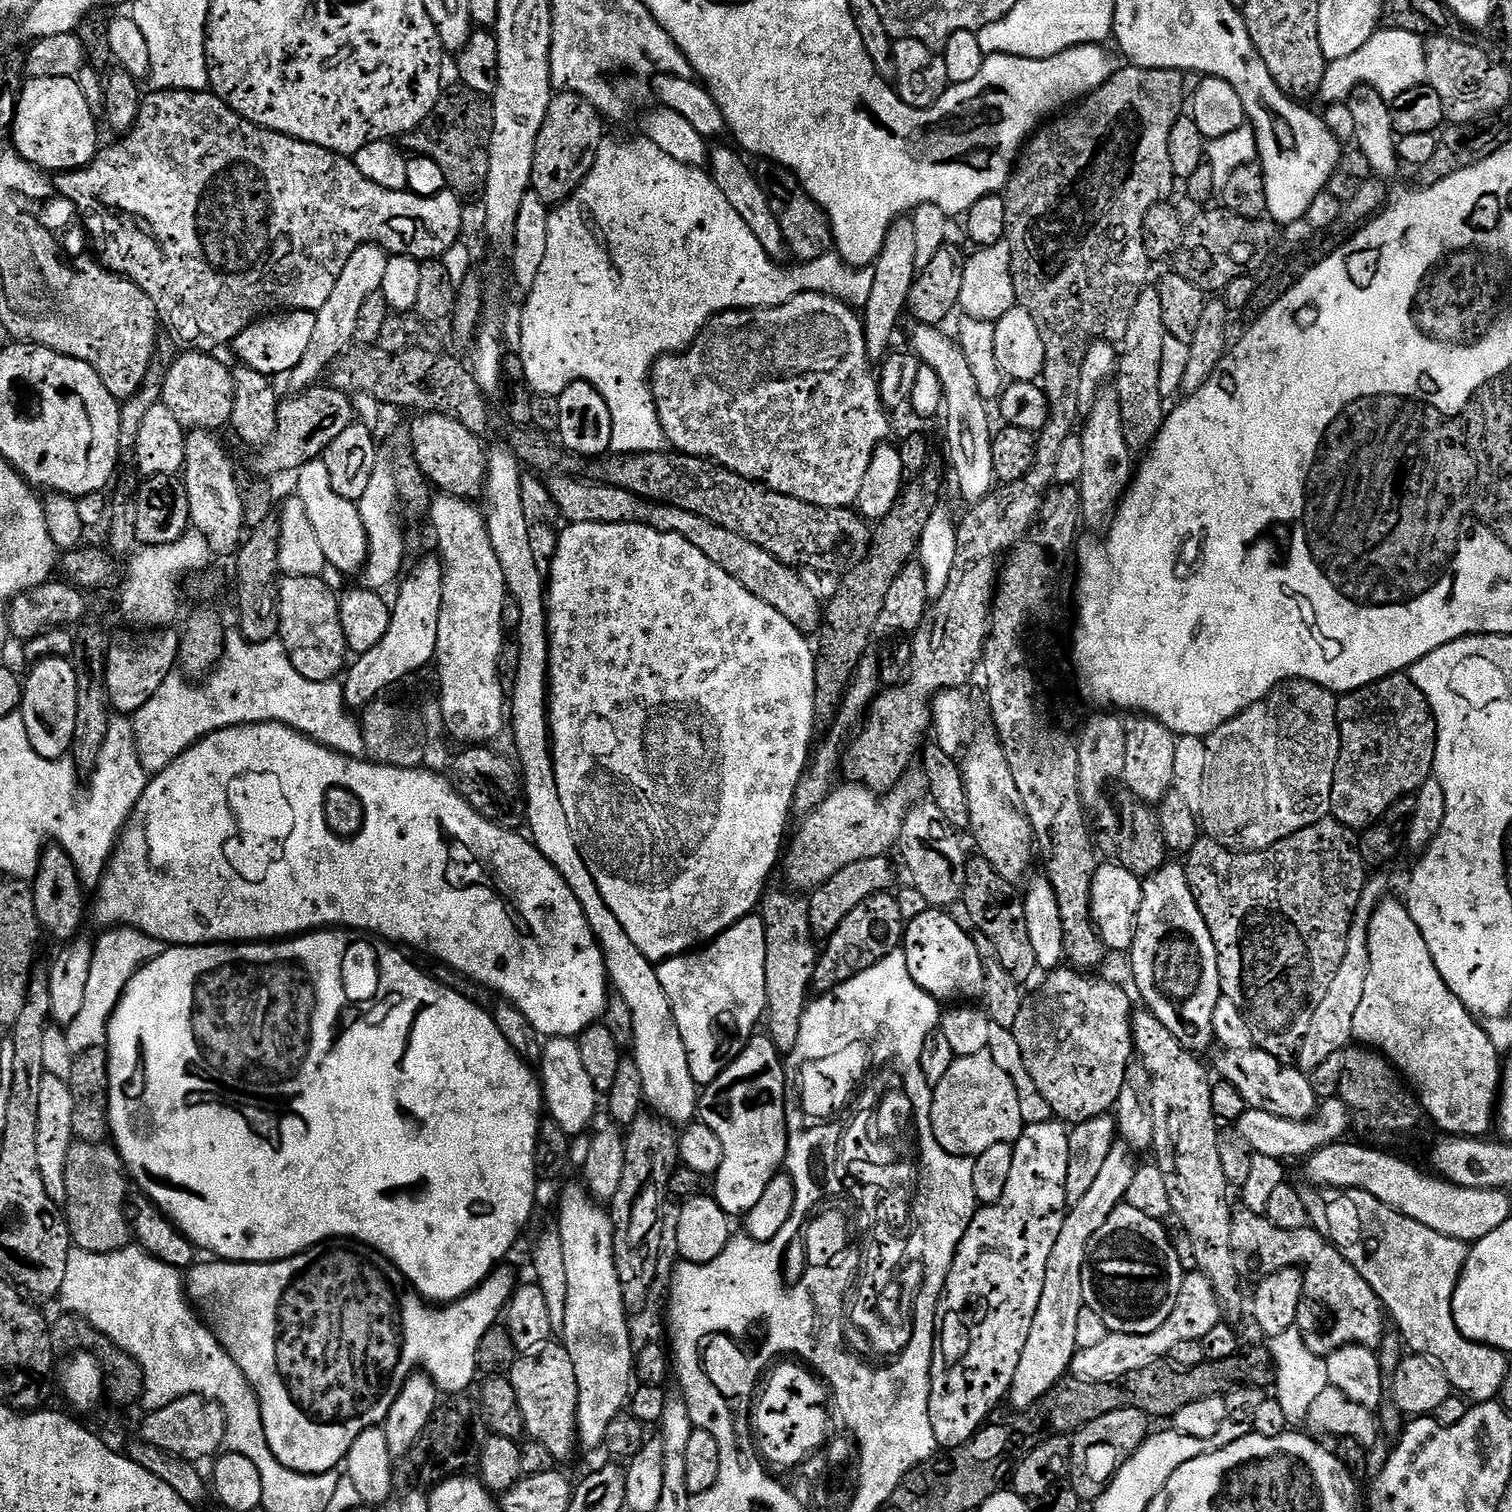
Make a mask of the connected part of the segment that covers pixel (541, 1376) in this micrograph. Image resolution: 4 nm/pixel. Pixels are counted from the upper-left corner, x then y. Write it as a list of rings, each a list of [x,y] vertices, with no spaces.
[[[549,1342],[517,1355],[510,1379],[518,1398],[518,1410],[522,1410],[525,1433],[542,1442],[557,1462],[570,1459],[578,1449],[578,1378],[574,1378],[574,1362],[570,1362],[570,1354],[563,1343]]]

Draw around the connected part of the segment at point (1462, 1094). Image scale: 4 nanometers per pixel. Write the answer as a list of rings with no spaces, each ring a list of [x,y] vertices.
[[[1385,898],[1374,910],[1370,918],[1370,930],[1368,931],[1368,945],[1370,946],[1370,970],[1366,974],[1366,990],[1362,990],[1362,1002],[1358,1002],[1358,1010],[1354,1013],[1353,1037],[1362,1042],[1363,1047],[1378,1050],[1380,1055],[1387,1058],[1402,1073],[1403,1079],[1410,1082],[1415,1095],[1420,1101],[1420,1107],[1445,1133],[1454,1136],[1474,1136],[1484,1138],[1489,1135],[1488,1131],[1494,1128],[1494,1098],[1501,1094],[1502,1081],[1502,1055],[1492,1048],[1490,1038],[1483,1032],[1481,1021],[1468,1011],[1462,1003],[1446,986],[1442,974],[1438,974],[1438,966],[1434,966],[1434,958],[1430,954],[1430,946],[1426,946],[1426,938],[1422,938],[1422,930],[1414,926],[1414,918],[1410,918],[1410,910],[1403,899],[1392,900]]]

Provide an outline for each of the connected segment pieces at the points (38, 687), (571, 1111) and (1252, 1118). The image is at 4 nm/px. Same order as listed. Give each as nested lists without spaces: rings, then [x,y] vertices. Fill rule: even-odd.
[[[53,658],[40,660],[27,670],[18,714],[26,722],[30,746],[42,758],[63,760],[71,753],[74,721],[78,715],[78,678],[74,678],[74,666],[71,659]]]
[[[554,1036],[543,1041],[538,1061],[538,1076],[542,1081],[547,1115],[554,1122],[558,1122],[558,1126],[562,1126],[562,1130],[570,1138],[577,1138],[576,1136],[582,1135],[584,1131],[587,1133],[593,1127],[592,1119],[596,1116],[598,1093],[594,1082],[590,1082],[582,1063],[582,1054],[578,1051],[573,1037]]]
[[[1332,1097],[1323,1101],[1316,1114],[1309,1120],[1294,1120],[1278,1118],[1277,1115],[1267,1114],[1257,1108],[1249,1108],[1242,1118],[1236,1121],[1237,1132],[1250,1143],[1252,1151],[1259,1156],[1274,1157],[1279,1160],[1286,1158],[1306,1158],[1328,1144],[1337,1143],[1345,1136],[1344,1130],[1353,1124],[1354,1117],[1340,1097]]]

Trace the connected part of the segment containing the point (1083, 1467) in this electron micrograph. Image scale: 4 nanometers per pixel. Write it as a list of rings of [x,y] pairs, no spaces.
[[[1119,1408],[1094,1422],[1084,1424],[1072,1436],[1072,1467],[1070,1487],[1082,1502],[1094,1502],[1112,1481],[1112,1475],[1142,1447],[1150,1435],[1150,1418],[1137,1408]]]

